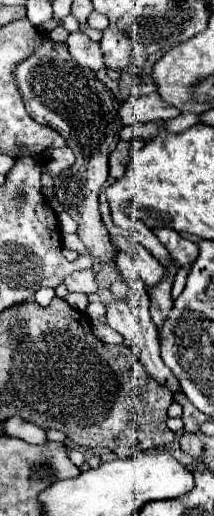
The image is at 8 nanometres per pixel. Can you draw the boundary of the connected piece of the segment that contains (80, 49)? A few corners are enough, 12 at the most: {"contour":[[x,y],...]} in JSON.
{"contour":[[83,31],[67,39],[71,57],[93,73],[105,69],[99,43]]}

